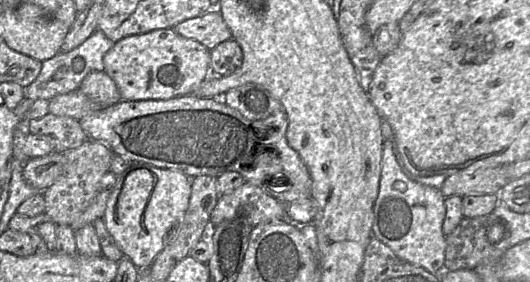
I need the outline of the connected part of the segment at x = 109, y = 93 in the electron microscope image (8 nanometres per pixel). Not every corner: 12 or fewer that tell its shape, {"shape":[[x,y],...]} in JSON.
{"shape":[[105,71],[90,72],[78,90],[101,108],[122,100]]}

